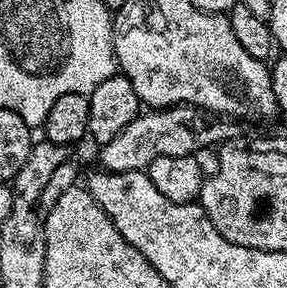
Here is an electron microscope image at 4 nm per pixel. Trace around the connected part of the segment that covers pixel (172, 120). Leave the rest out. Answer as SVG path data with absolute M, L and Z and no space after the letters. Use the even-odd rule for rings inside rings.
M180 104L174 107L141 112L118 135L101 146L101 168L107 171L128 172L147 170L150 161L162 156L188 156L200 150L237 138L241 131L237 122L220 117L210 118L197 107Z

